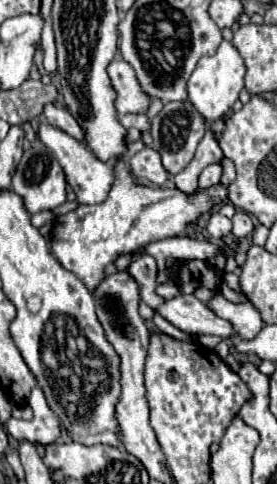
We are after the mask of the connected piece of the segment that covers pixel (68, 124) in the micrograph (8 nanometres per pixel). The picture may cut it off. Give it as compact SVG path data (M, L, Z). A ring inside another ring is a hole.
M47 104L47 108L43 110L43 116L45 116L45 120L49 124L61 128L63 132L67 132L69 136L77 138L79 142L83 142L83 144L87 142L83 128L79 126L79 122L73 118L73 114L67 108L57 108L55 104Z

